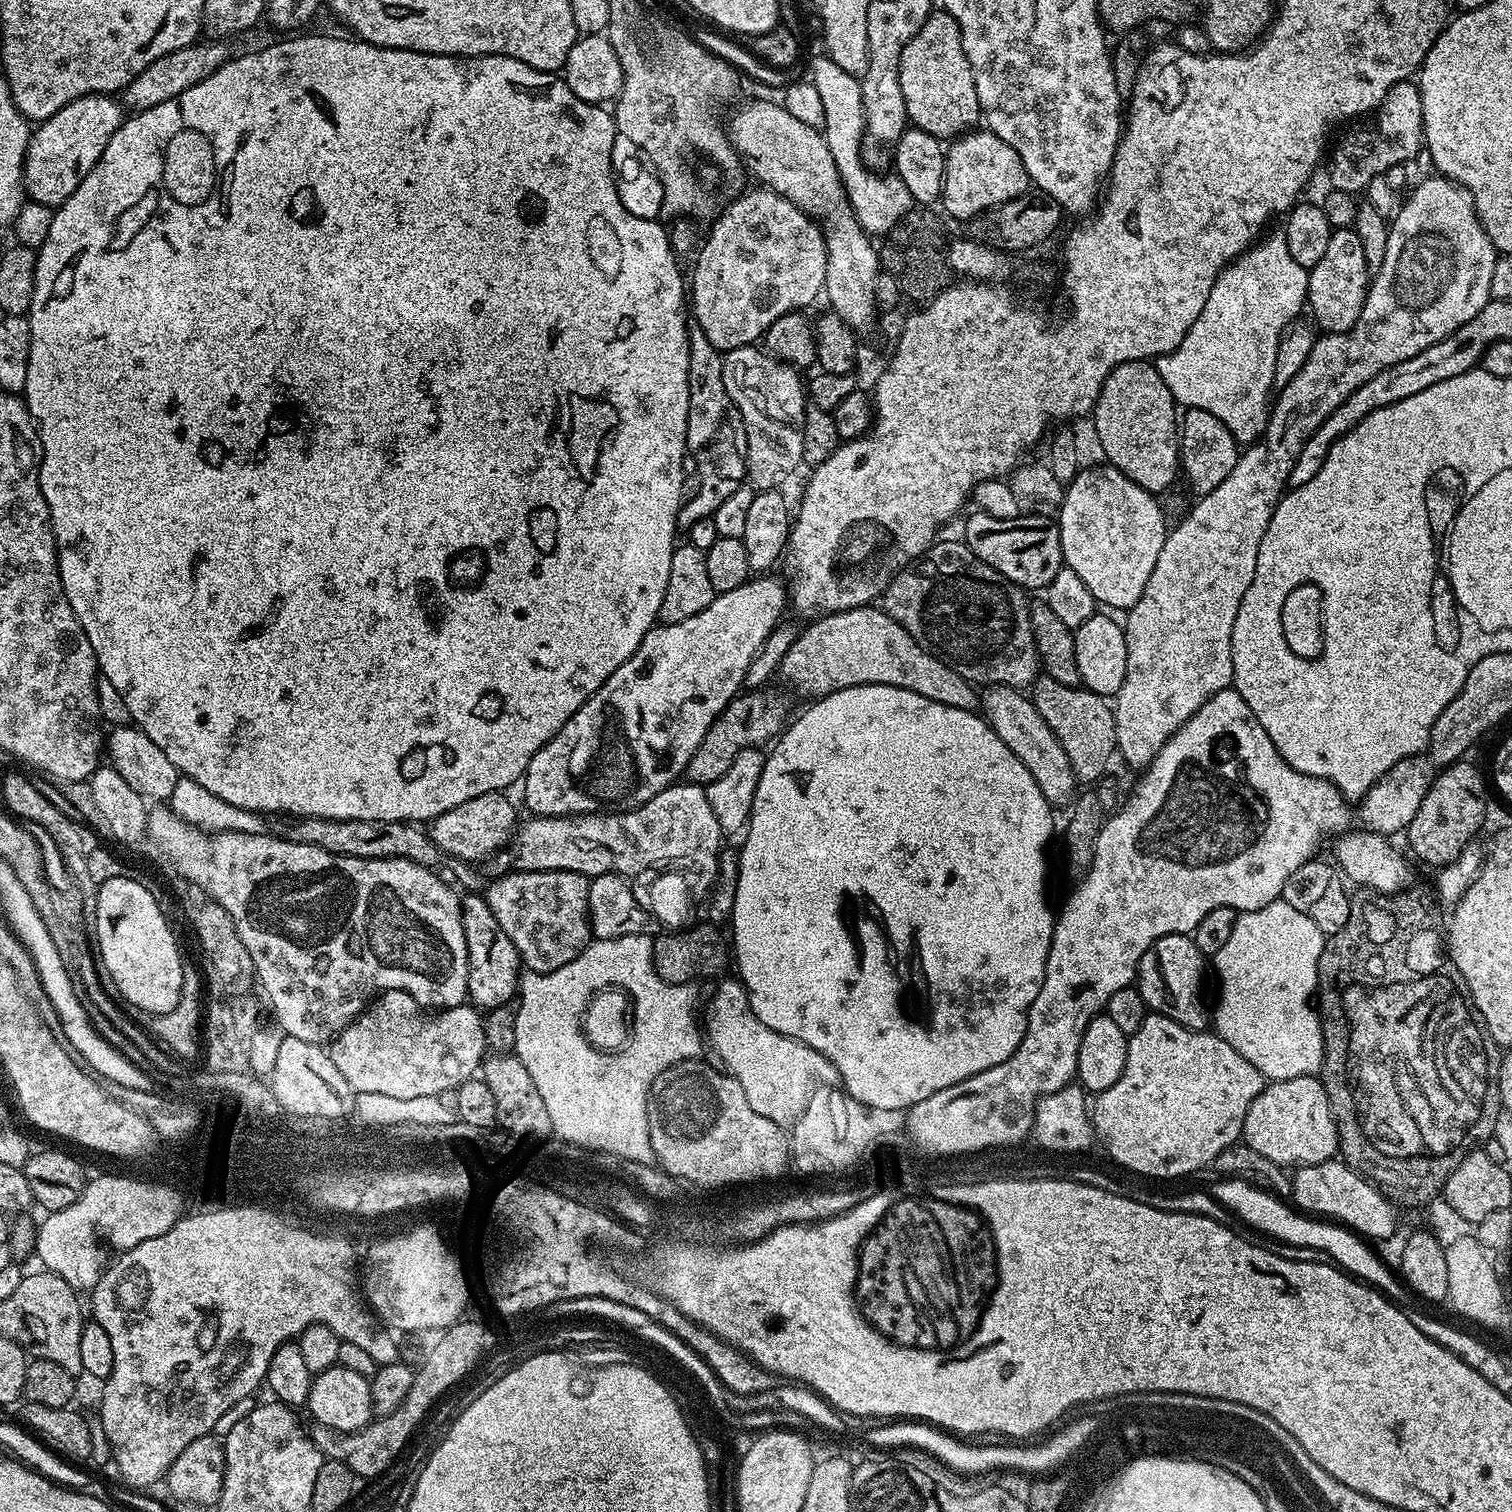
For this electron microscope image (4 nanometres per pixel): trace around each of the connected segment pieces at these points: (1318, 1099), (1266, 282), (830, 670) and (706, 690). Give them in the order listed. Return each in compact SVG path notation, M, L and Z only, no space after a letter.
M1299 1076L1265 1083L1258 1098L1250 1102L1250 1110L1246 1110L1242 1140L1250 1146L1250 1150L1258 1150L1258 1154L1263 1154L1270 1158L1270 1162L1281 1166L1317 1164L1333 1159L1340 1147L1340 1139L1336 1133L1336 1119L1332 1116L1332 1107L1323 1083L1316 1076Z
M1283 231L1271 232L1220 271L1202 314L1180 345L1154 360L1177 405L1214 414L1241 446L1255 444L1268 424L1276 347L1284 327L1305 311L1308 298L1309 269L1294 262Z
M865 606L830 612L827 616L813 619L809 624L812 625L805 632L803 629L797 635L794 646L786 650L778 669L779 675L784 675L802 695L812 696L808 698L828 696L831 692L854 686L884 684L893 690L914 690L922 694L922 698L930 698L930 702L942 702L958 710L971 712L977 707L978 692L972 681L962 678L962 674L954 671L949 664L925 650L898 621L888 616L883 607Z
M760 574L755 578L749 578L742 586L738 586L729 592L719 593L702 614L694 614L694 618L685 618L683 622L673 624L657 623L642 638L638 650L630 654L624 662L608 678L606 682L592 695L588 701L571 716L554 734L554 738L549 744L544 744L538 754L530 762L527 772L522 777L524 784L524 804L529 808L532 816L578 816L585 812L599 812L601 810L611 810L614 812L630 812L634 808L641 808L654 794L669 788L671 784L677 783L685 775L688 763L692 755L698 750L702 738L706 738L706 730L713 724L733 698L741 691L744 675L751 664L751 660L758 654L759 647L766 642L766 638L771 634L773 628L781 623L780 616L786 612L786 605L789 603L788 589L783 579L775 580L772 574Z

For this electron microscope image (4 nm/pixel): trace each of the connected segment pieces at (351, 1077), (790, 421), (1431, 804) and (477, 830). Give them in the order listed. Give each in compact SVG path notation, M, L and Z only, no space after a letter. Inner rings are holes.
M390 988L381 991L352 1023L339 1032L331 1041L330 1055L334 1066L338 1066L338 1074L346 1078L353 1093L390 1094L390 1098L438 1096L440 1091L454 1090L462 1081L473 1079L483 1065L486 1059L484 1016L467 1003L429 1014L410 998L410 994L400 988Z
M744 345L725 353L723 370L728 372L732 364L736 364L736 368L744 368L744 388L748 388L748 396L756 400L756 408L760 408L760 412L768 412L772 420L780 420L784 428L792 428L796 436L802 436L808 400L804 380L800 378L801 373L757 345ZM748 364L756 364L756 368L748 368Z
M1468 758L1439 769L1426 798L1422 798L1422 806L1418 806L1418 814L1414 814L1414 822L1410 822L1406 830L1411 855L1416 855L1424 864L1433 864L1436 870L1454 863L1465 846L1477 839L1476 831L1483 826L1484 815L1488 812L1488 792L1490 784L1485 773L1483 776Z
M503 791L478 794L478 798L470 798L470 802L462 802L462 806L435 816L426 828L434 846L440 848L445 857L460 857L469 862L483 861L501 851L518 824L516 808L504 796L507 795Z

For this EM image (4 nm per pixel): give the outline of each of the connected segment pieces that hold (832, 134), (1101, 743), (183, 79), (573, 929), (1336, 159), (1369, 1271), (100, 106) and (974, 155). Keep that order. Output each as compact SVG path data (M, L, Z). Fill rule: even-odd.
M826 54L816 56L810 64L809 81L812 82L821 97L824 109L824 140L838 166L840 181L847 192L855 216L864 232L871 236L887 235L901 217L911 212L915 200L899 176L895 173L873 174L864 164L860 154L860 142L864 135L864 107L862 106L860 80L842 70ZM878 176L878 177L876 177Z
M1046 674L1035 681L1030 699L1036 705L1038 714L1046 718L1046 726L1050 726L1050 730L1054 730L1054 734L1062 742L1077 781L1099 781L1099 776L1107 770L1108 763L1112 760L1112 752L1114 756L1117 751L1116 714L1113 705L1105 697L1089 692L1083 686L1062 686L1062 682Z
M220 38L213 39L208 43L212 44L197 42L185 48L179 48L158 58L158 62L146 66L146 70L142 70L142 74L135 76L122 89L123 107L137 113L154 106L162 106L162 102L170 102L170 98L180 96L182 90L202 82L202 78L210 78L210 74L214 74L214 70L218 70L226 61L232 59L234 49L228 45L231 43Z
M511 871L495 877L487 885L486 899L498 926L506 930L510 942L520 955L520 963L529 972L554 974L566 966L590 942L590 925L588 923L588 882L589 877L581 872L518 872Z
M1411 79L1404 80L1382 98L1379 108L1371 113L1369 124L1364 124L1361 128L1356 128L1353 132L1348 132L1336 144L1336 149L1327 157L1328 160L1328 180L1333 189L1338 192L1350 192L1353 194L1367 189L1368 184L1372 181L1373 176L1382 176L1387 173L1390 166L1399 164L1407 165L1407 160L1412 160L1416 155L1421 155L1424 143L1424 123L1422 122L1422 98L1420 89Z
M1232 1177L1218 1180L1211 1195L1229 1213L1234 1212L1250 1227L1268 1234L1277 1242L1284 1242L1301 1248L1316 1249L1328 1257L1337 1267L1350 1276L1360 1279L1369 1287L1382 1292L1390 1300L1406 1304L1412 1298L1409 1289L1403 1285L1400 1278L1374 1254L1372 1247L1362 1236L1335 1222L1306 1215L1287 1201L1280 1199L1275 1193L1256 1188L1242 1179Z
M108 94L83 96L58 110L33 131L24 155L24 190L35 203L49 206L63 204L80 185L80 180L94 170L110 138L126 119L119 99Z
M969 130L955 137L947 145L944 154L944 188L940 200L944 208L956 220L967 222L980 212L987 212L999 204L1029 191L1030 181L1022 158L1002 138L987 130Z

